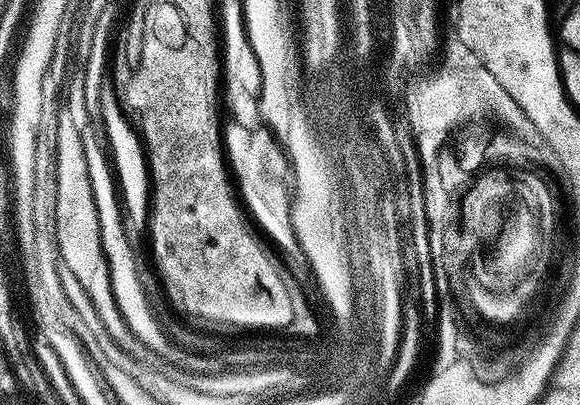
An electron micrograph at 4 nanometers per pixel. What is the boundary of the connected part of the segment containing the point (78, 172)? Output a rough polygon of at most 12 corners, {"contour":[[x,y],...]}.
{"contour":[[56,130],[56,238],[116,346],[112,294],[80,130]]}

